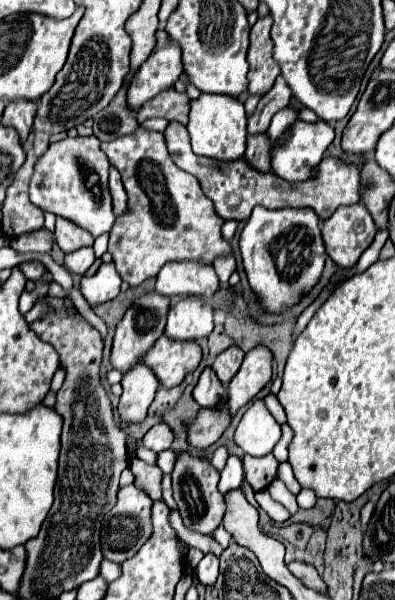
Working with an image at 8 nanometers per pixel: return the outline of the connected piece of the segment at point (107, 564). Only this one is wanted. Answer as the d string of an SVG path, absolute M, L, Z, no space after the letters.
M103 559L103 563L101 563L101 575L103 575L107 581L113 581L113 579L117 579L117 577L121 575L121 565L115 565L115 563Z

